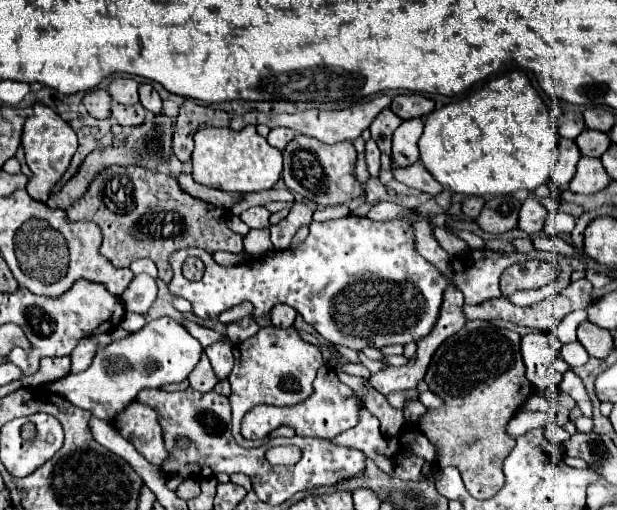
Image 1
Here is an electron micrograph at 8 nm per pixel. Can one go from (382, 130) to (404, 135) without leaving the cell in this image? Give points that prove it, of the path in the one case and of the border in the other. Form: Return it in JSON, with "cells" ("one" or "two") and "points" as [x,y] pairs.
{"cells":"two","points":[[393,160],[393,134],[394,131],[396,131],[396,129],[403,123],[403,120]]}

